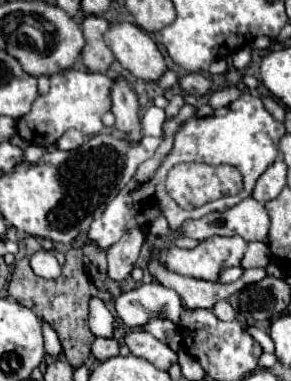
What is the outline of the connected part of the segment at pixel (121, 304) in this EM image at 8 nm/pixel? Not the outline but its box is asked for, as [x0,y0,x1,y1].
[114,282,188,328]

